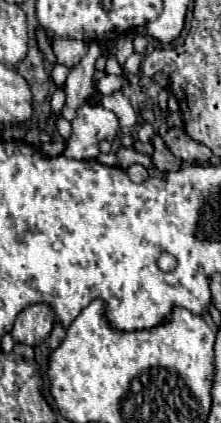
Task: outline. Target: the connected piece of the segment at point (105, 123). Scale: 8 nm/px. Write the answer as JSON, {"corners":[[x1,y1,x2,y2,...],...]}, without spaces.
{"corners":[[86,102,78,108,72,120,72,136,66,142,64,156,74,160,92,160,100,154,98,144,102,140,112,142,120,132,120,122,114,112,102,104]]}

